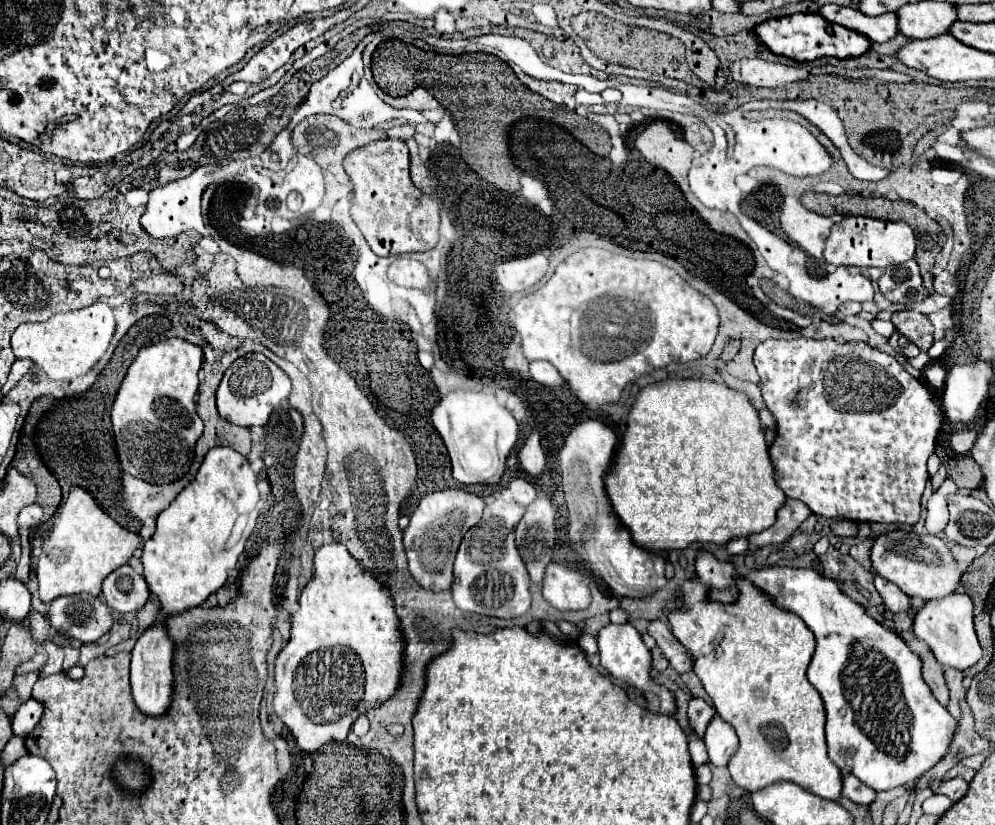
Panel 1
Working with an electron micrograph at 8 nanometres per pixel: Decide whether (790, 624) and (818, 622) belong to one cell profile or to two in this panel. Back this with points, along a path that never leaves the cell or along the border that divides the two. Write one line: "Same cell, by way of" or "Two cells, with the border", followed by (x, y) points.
Two cells, with the border (754, 584), (761, 588), (762, 591), (765, 591), (766, 595), (771, 595), (777, 606), (797, 614), (815, 635), (815, 653), (806, 671), (808, 678)

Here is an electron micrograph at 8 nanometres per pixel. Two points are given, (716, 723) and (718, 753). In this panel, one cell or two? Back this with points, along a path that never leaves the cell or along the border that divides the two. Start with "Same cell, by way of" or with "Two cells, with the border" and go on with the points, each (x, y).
Same cell, by way of (716, 738)

